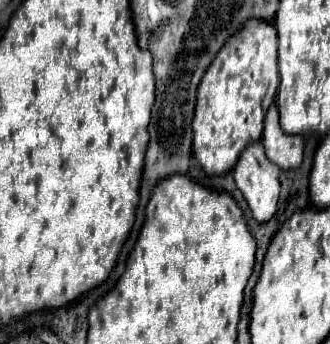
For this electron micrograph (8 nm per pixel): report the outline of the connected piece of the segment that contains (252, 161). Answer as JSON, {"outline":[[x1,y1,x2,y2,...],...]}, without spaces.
{"outline":[[261,142,249,144,239,156,233,178,237,188,243,192,253,218,257,222,267,222,275,214,277,198,279,198,279,174,281,168,275,168,271,160,267,160]]}

